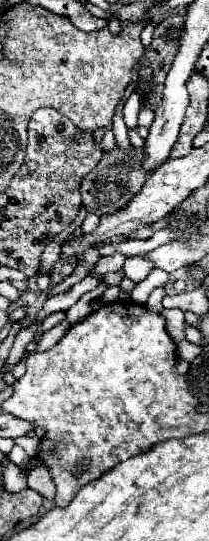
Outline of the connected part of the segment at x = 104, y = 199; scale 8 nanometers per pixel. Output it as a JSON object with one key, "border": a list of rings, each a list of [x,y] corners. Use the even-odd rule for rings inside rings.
{"border":[[[114,147],[112,151],[102,153],[100,163],[84,177],[80,185],[82,205],[86,207],[88,213],[96,213],[98,217],[116,213],[124,209],[124,205],[128,205],[128,201],[144,187],[146,177],[150,177],[152,173],[144,173],[144,169],[140,169],[140,153],[144,153],[144,149],[138,149],[138,147],[132,147],[126,151]]]}

